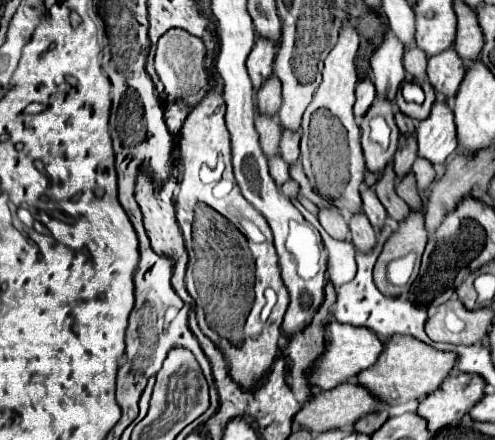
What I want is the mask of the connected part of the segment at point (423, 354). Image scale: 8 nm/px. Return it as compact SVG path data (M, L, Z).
M394 335L384 343L380 359L372 367L360 371L358 385L366 387L368 393L372 393L380 403L386 405L406 403L410 399L420 399L438 389L442 381L448 377L448 373L454 369L454 363L456 363L454 353L438 351L414 337Z

